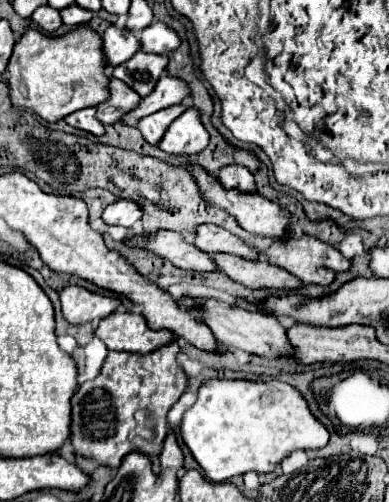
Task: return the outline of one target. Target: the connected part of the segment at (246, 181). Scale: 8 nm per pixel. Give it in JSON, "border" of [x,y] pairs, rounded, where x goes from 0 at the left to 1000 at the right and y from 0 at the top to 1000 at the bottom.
{"border":[[[584,331],[563,347],[563,363],[584,378],[614,378],[614,382],[656,382],[656,359],[650,347],[625,331]]]}

